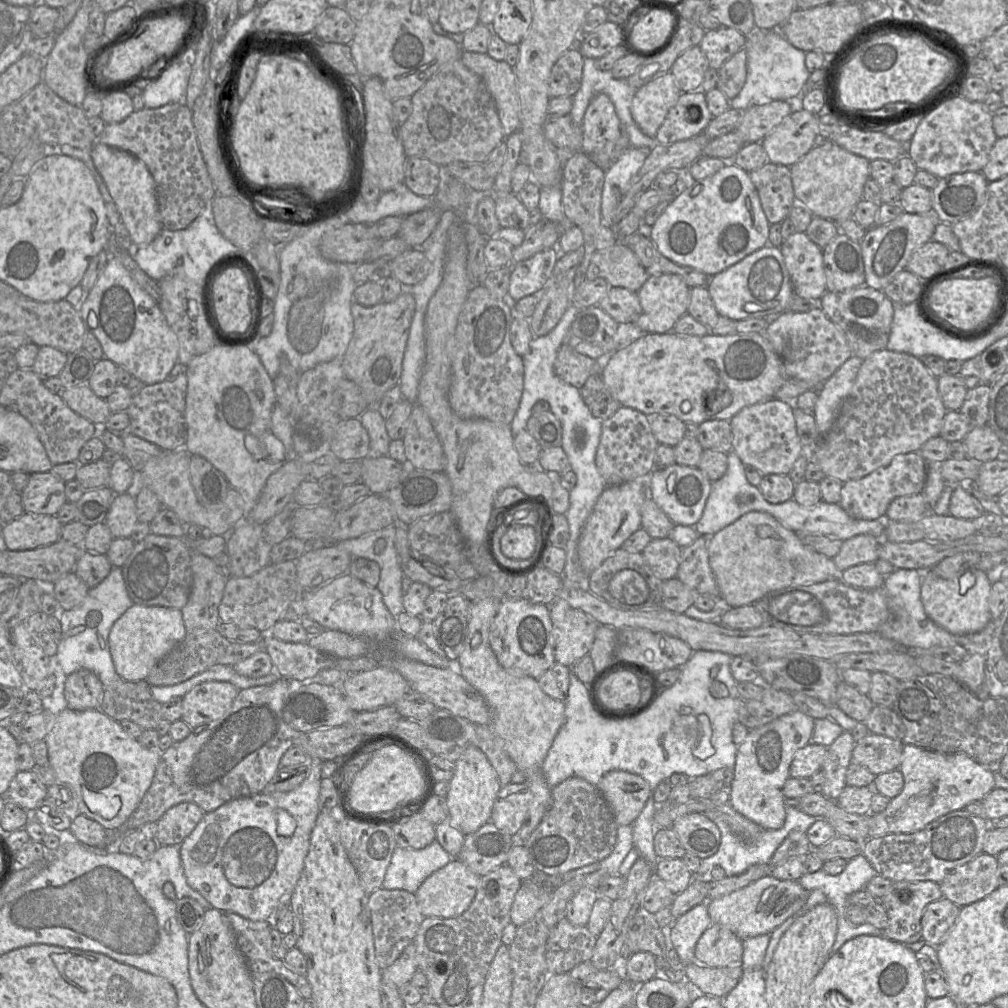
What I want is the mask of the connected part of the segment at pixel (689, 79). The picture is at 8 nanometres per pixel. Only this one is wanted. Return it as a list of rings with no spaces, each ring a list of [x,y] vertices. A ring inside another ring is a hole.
[[[699,45],[685,50],[674,62],[671,72],[682,92],[700,89],[705,72],[710,68]]]

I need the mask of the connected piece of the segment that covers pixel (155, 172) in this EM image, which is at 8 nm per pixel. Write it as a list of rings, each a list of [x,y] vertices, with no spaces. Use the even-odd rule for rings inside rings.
[[[169,103],[159,108],[144,108],[134,111],[124,121],[106,124],[98,142],[127,151],[141,159],[155,180],[162,229],[180,230],[187,228],[214,197],[214,186],[203,159],[192,120],[192,110],[185,103]]]

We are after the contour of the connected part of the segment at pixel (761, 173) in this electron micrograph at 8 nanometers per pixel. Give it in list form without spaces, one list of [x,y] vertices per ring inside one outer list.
[[[767,162],[749,172],[770,224],[782,223],[796,202],[790,167]]]

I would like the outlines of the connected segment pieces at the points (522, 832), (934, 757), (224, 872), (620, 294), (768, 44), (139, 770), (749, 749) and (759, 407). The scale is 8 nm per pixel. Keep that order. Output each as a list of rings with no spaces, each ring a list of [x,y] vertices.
[[[502,600],[471,601],[464,648],[458,657],[458,672],[485,699],[492,712],[490,727],[503,742],[519,772],[524,773],[533,798],[525,819],[513,836],[515,845],[523,845],[552,804],[551,788],[541,771],[542,763],[554,738],[565,722],[565,703],[542,691],[536,679],[502,667],[491,646],[490,628]]]
[[[904,744],[902,761],[898,770],[904,777],[902,792],[890,800],[884,811],[871,815],[869,838],[919,831],[945,814],[964,809],[967,804],[973,801],[982,801],[995,788],[994,772],[983,767],[966,754],[944,754]]]
[[[311,759],[308,776],[290,792],[239,797],[205,813],[181,843],[180,857],[186,880],[213,908],[224,913],[233,912],[252,921],[267,921],[281,897],[293,892],[304,869],[312,830],[319,815],[323,761],[326,760]]]
[[[612,287],[596,306],[603,309],[618,323],[634,323],[641,314],[637,292],[622,287]]]
[[[759,29],[747,35],[747,77],[742,90],[730,99],[730,108],[746,110],[774,100],[795,102],[811,72],[805,64],[806,52],[793,46],[779,29]]]
[[[98,709],[62,710],[44,741],[48,747],[49,765],[59,780],[72,790],[79,812],[99,822],[107,830],[117,830],[137,808],[152,783],[161,755],[158,750],[142,746],[123,730],[118,721]]]
[[[800,711],[782,715],[749,730],[745,740],[737,746],[734,778],[730,785],[730,805],[766,830],[782,828],[787,807],[783,786],[790,777],[789,768],[795,753],[811,742],[813,730],[814,719]]]
[[[771,398],[739,411],[729,422],[733,451],[744,465],[756,468],[763,476],[788,474],[795,461],[807,449],[801,444],[790,403]]]

